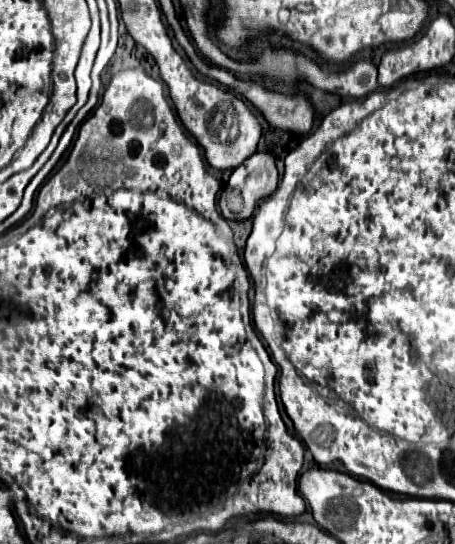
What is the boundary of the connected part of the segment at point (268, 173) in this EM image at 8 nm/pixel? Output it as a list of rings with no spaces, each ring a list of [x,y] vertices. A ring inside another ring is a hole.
[[[270,151],[254,153],[238,165],[220,195],[220,211],[226,219],[248,219],[260,199],[278,185],[278,169]]]

